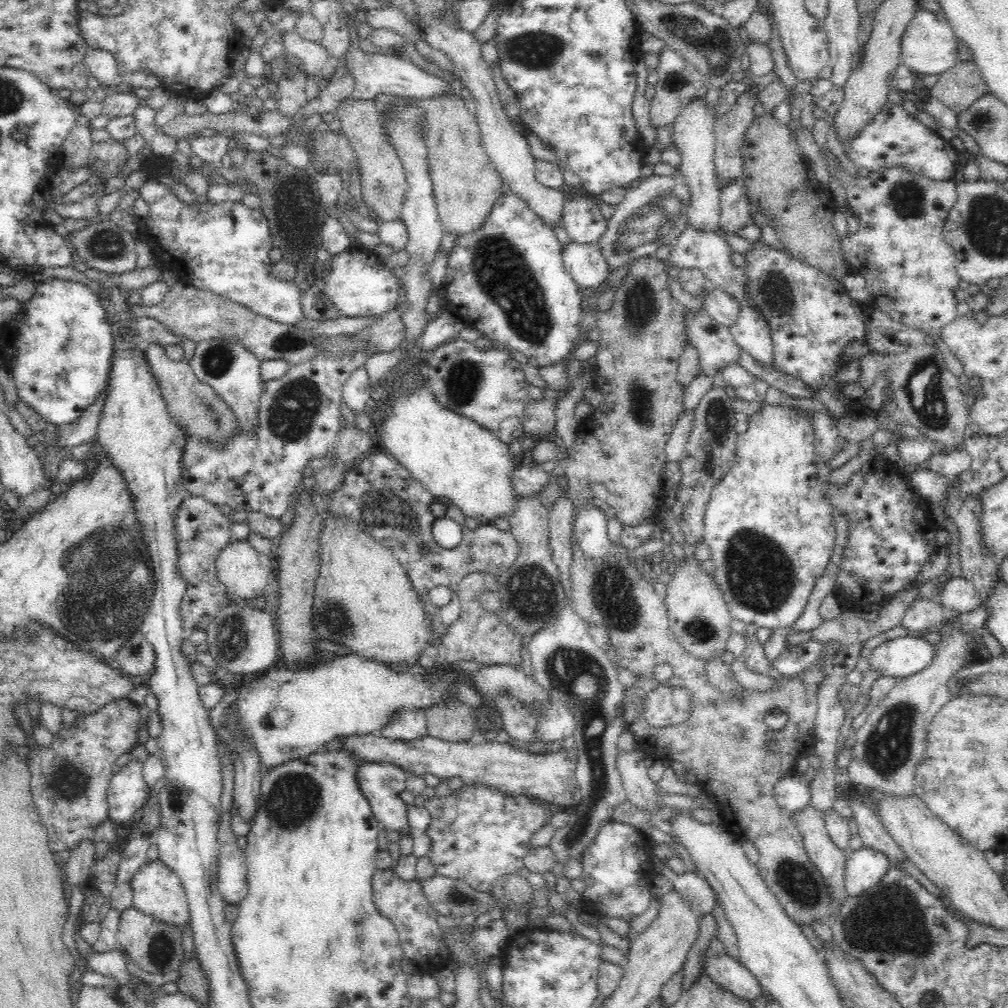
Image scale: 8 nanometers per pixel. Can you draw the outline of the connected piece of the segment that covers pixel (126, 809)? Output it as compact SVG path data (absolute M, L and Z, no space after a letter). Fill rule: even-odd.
M142 743L132 752L130 760L112 773L108 785L109 819L119 823L135 818L149 798L149 790L143 780L143 760L150 753Z

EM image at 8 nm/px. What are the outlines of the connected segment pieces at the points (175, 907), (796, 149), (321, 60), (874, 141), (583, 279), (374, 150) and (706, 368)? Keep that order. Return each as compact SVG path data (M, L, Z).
M160 858L153 862L146 862L128 880L132 890L132 906L140 912L164 923L172 924L182 930L184 924L190 923L188 901L180 877L168 868Z
M765 112L754 117L746 128L741 149L740 179L749 206L756 205L762 215L772 219L777 239L790 254L840 281L847 273L842 265L841 243L832 227L835 203L826 187L816 179L795 134L772 113Z
M294 30L280 32L280 35L282 35L285 53L297 56L307 72L316 74L320 80L332 76L336 68L336 59L326 53L326 49L320 43L302 40Z
M890 101L867 127L845 144L845 152L864 173L903 166L932 180L950 180L963 162L963 155L954 149L944 133L928 129L918 119L912 118L903 106L896 106Z
M569 240L562 246L562 264L580 289L595 289L608 280L608 267L596 244Z
M347 96L337 105L334 116L339 119L341 131L355 150L360 167L361 193L364 204L368 206L369 210L376 212L380 221L400 218L406 190L406 175L396 151L390 148L390 143L382 134L374 100L362 101Z
M687 309L686 312L685 332L690 338L690 345L699 354L697 376L716 377L728 366L738 366L742 350L735 344L731 330L715 322L705 312L691 314Z

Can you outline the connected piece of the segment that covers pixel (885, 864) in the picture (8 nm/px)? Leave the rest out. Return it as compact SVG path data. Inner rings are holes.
M862 847L859 850L850 851L845 865L845 890L848 896L862 896L865 890L872 888L882 880L891 866L890 859L876 849Z

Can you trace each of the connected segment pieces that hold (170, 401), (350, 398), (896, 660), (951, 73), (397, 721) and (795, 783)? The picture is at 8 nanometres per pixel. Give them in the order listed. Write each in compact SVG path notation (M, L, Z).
M160 344L147 345L145 360L149 365L150 373L160 385L161 395L167 404L168 412L172 420L194 437L216 441L216 445L224 443L237 431L242 430L234 411L222 400L214 389L204 382L196 379L192 368L187 361L172 361Z
M363 367L352 372L352 375L343 385L341 402L354 414L362 414L366 408L366 401L375 394L375 390L370 387L368 374Z
M900 636L872 649L867 663L879 676L904 678L923 671L934 655L935 646L929 638Z
M957 61L947 71L937 75L937 83L930 88L930 96L958 114L989 92L988 85L978 72L976 63Z
M410 708L396 712L388 724L380 728L379 734L396 740L416 740L428 735L425 709Z
M790 773L790 776L780 778L780 782L774 786L776 803L785 811L792 814L802 812L809 806L811 793L807 790L798 773Z

